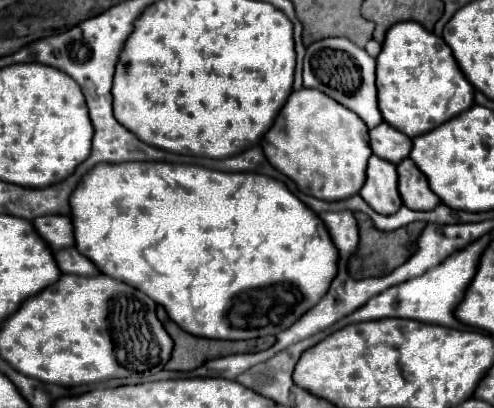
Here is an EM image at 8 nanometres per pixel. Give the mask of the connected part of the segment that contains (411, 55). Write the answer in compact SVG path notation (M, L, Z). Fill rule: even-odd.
M399 22L393 24L391 30L387 30L383 50L377 56L377 92L383 120L397 130L401 128L399 132L407 134L409 138L435 130L439 124L445 124L447 120L455 118L459 112L465 112L475 104L475 88L459 70L451 48L443 38L425 30L419 22Z

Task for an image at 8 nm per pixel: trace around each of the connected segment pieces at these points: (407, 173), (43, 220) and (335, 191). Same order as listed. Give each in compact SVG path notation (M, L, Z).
M405 158L401 164L397 164L397 174L399 174L399 194L407 208L431 210L441 204L439 196L435 196L435 192L431 192L423 172L419 172L419 168L409 158Z
M39 216L39 220L33 220L33 224L53 252L75 244L73 222L69 216Z
M301 88L287 98L273 126L261 138L261 148L267 160L271 162L271 166L277 168L287 178L291 178L299 186L301 192L319 200L343 200L357 194L365 182L365 166L371 156L367 136L369 136L369 128L355 112L347 110L345 106L331 100L327 94L319 90Z

